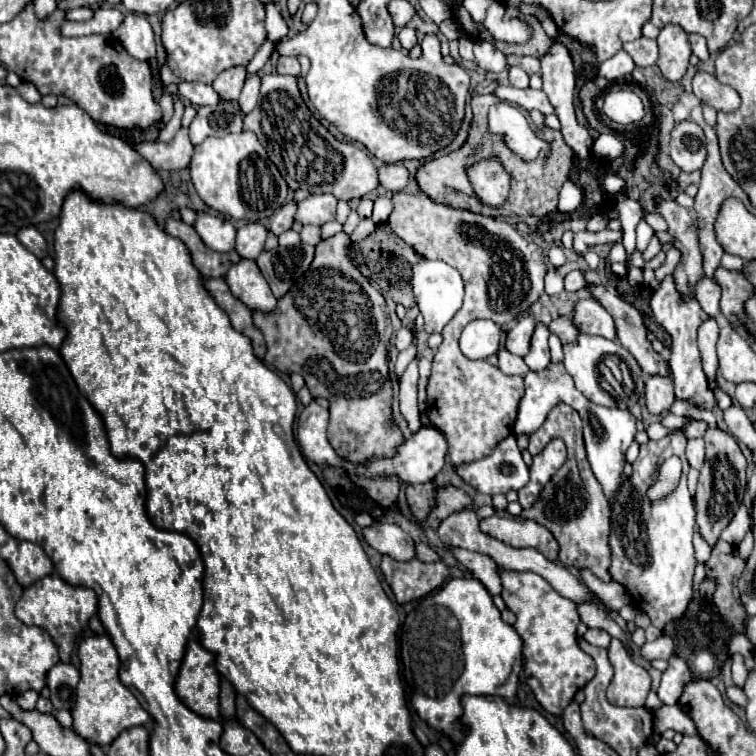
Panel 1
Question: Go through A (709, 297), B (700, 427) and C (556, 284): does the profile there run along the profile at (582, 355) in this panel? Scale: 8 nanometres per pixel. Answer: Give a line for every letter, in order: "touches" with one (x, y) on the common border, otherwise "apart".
A: apart
B: apart
C: apart

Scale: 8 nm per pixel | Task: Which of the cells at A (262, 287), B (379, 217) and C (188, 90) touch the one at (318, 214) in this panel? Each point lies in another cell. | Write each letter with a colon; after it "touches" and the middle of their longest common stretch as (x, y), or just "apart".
A: apart
B: apart
C: apart

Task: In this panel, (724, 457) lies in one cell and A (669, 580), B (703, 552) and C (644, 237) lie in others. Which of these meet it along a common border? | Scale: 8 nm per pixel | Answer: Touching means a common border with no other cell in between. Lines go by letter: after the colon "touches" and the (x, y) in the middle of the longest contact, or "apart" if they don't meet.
A: touches (695, 512)
B: touches (704, 539)
C: apart

